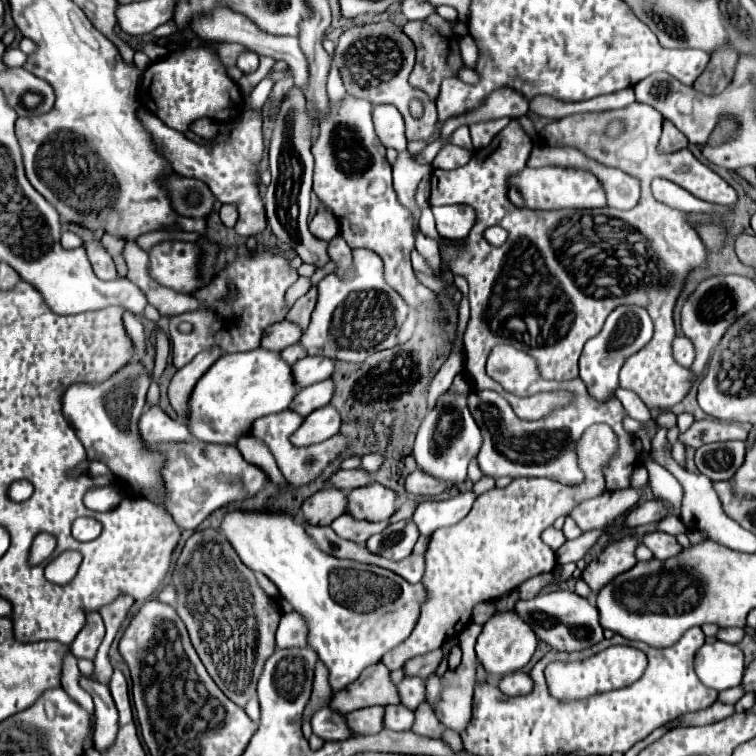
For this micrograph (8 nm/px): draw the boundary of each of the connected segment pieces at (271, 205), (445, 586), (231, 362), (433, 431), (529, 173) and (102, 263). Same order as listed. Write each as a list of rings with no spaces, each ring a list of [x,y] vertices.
[[[292,86],[284,100],[278,106],[278,114],[274,120],[274,132],[270,138],[270,172],[272,172],[272,182],[268,186],[268,192],[264,196],[266,204],[266,216],[268,216],[268,226],[272,232],[290,248],[296,250],[296,254],[308,262],[316,264],[316,268],[322,268],[330,258],[328,258],[328,242],[318,240],[310,234],[308,230],[308,212],[310,212],[310,194],[312,194],[312,168],[314,168],[314,158],[312,158],[312,118],[308,116],[306,110],[306,96]]]
[[[606,424],[590,426],[578,440],[578,464],[586,471],[580,486],[562,486],[546,482],[546,478],[516,478],[506,488],[492,488],[480,494],[466,518],[450,528],[438,528],[424,552],[424,590],[426,600],[412,634],[384,656],[390,670],[402,668],[410,658],[440,648],[448,638],[460,634],[468,622],[476,602],[490,602],[514,590],[524,580],[552,572],[556,554],[540,540],[544,528],[554,524],[558,516],[568,512],[582,500],[604,492],[603,466],[618,452],[618,438]]]
[[[256,348],[248,352],[224,354],[198,380],[190,398],[190,432],[208,444],[236,444],[250,430],[256,418],[278,414],[290,406],[298,394],[292,366],[282,360],[280,352]]]
[[[448,390],[438,398],[436,408],[428,410],[424,422],[420,424],[414,444],[414,458],[420,470],[426,470],[436,478],[460,484],[466,480],[468,462],[478,454],[480,446],[482,446],[482,434],[468,410],[468,394]]]
[[[526,166],[518,174],[512,174],[508,178],[510,188],[516,188],[520,196],[524,198],[524,206],[530,210],[562,210],[562,208],[602,208],[608,206],[606,192],[602,182],[582,168],[560,168],[560,166],[542,166],[542,168],[530,168]]]
[[[64,224],[66,230],[74,232],[76,236],[82,238],[84,242],[84,248],[88,252],[88,260],[94,268],[94,274],[100,278],[100,280],[110,280],[110,278],[120,278],[116,268],[114,268],[114,262],[110,258],[110,254],[106,252],[106,248],[102,246],[102,242],[94,236],[92,230],[86,230],[82,226],[76,226],[76,224]]]

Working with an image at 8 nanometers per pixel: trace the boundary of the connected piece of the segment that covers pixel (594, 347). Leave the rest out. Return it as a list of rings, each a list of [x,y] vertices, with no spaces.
[[[618,306],[608,318],[604,328],[598,336],[590,338],[582,350],[580,356],[580,378],[588,386],[588,392],[596,400],[606,400],[614,396],[614,390],[618,388],[618,372],[622,364],[636,354],[640,348],[644,348],[652,338],[652,320],[648,312],[642,306]]]

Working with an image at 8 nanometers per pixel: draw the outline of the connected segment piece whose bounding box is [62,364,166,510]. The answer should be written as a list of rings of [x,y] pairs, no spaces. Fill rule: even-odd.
[[[130,364],[112,378],[102,384],[72,384],[62,398],[62,412],[64,418],[76,430],[76,436],[84,444],[90,460],[104,462],[110,472],[128,482],[134,490],[140,492],[142,498],[154,502],[158,508],[166,510],[164,506],[164,480],[162,468],[166,466],[166,458],[160,452],[150,450],[150,446],[142,440],[138,420],[142,416],[142,406],[146,400],[146,392],[150,386],[150,374],[144,364]]]

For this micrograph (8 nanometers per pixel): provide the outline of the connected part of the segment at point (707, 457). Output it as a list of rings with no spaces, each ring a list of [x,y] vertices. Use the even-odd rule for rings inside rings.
[[[730,440],[706,444],[696,450],[696,466],[710,480],[730,480],[744,462],[746,442]]]

